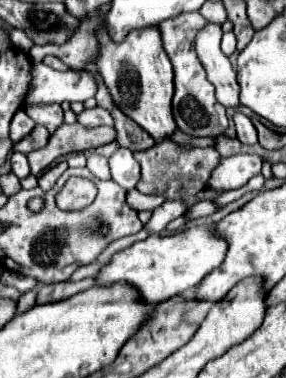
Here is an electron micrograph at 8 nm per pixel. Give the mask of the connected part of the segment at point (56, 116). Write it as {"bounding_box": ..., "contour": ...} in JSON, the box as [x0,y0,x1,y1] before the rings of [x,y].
{"bounding_box":[24,103,64,133],"contour":[[[30,103],[30,107],[24,107],[24,111],[38,123],[48,129],[48,133],[54,133],[64,123],[64,111],[58,103]]]}

